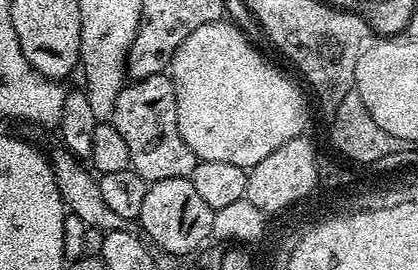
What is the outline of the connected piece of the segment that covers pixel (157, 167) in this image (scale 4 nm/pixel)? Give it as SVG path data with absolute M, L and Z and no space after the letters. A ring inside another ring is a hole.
M149 75L148 77L146 77L145 79L141 79L140 81L132 80L130 82L130 85L124 86L122 89L120 89L119 94L117 95L117 103L113 107L113 111L111 112L111 115L109 118L110 124L115 125L117 127L117 131L121 131L121 139L125 139L125 141L129 141L129 149L135 149L135 151L137 151L137 149L149 149L149 147L155 147L155 145L153 145L153 139L155 139L155 137L159 137L159 135L161 135L161 131L163 131L163 129L167 129L167 139L165 139L165 161L163 161L163 159L161 159L161 157L151 157L151 155L141 155L141 153L135 153L135 154L133 154L132 157L137 157L137 163L131 163L131 170L134 171L137 175L141 175L141 179L148 183L153 182L153 181L160 181L161 179L177 179L178 177L190 178L191 173L193 172L194 167L197 164L197 158L195 156L195 152L191 148L189 148L189 146L186 143L184 143L182 139L180 139L179 128L176 125L176 121L177 121L176 111L171 111L171 109L165 109L165 107L169 107L169 103L171 103L172 99L175 98L175 85L173 82L171 82L170 76L167 76L167 78L165 78L165 79L155 79L155 75ZM165 97L167 97L167 101L169 101L169 103L167 103L167 105L149 105L149 103L153 103L153 101L159 101L159 99L165 99ZM161 109L163 109L163 121L153 121L153 117L155 117L155 115L157 115L157 111L161 111Z

